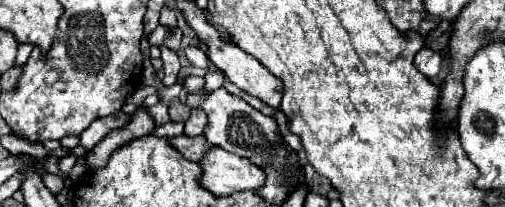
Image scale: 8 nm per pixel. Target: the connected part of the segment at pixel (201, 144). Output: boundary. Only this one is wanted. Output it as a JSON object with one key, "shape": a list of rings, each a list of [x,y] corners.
{"shape":[[[180,135],[180,137],[172,137],[170,143],[172,143],[172,147],[176,147],[186,159],[196,161],[196,163],[212,149],[212,143],[208,143],[208,141],[204,139],[204,135],[200,135],[200,137]]]}

